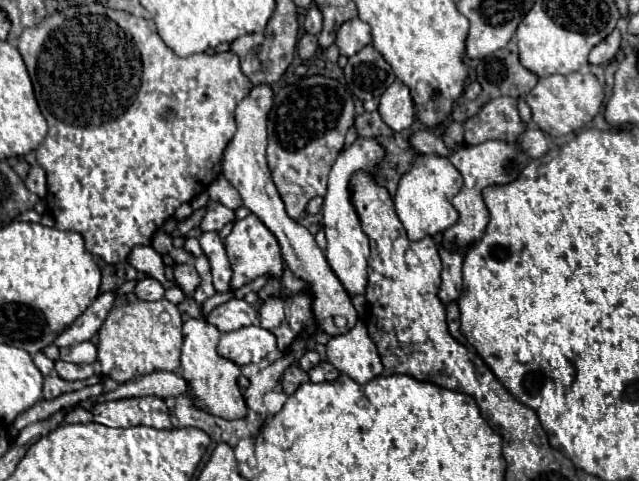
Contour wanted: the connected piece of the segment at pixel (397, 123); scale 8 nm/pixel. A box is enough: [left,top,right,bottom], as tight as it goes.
[378,81,416,131]

